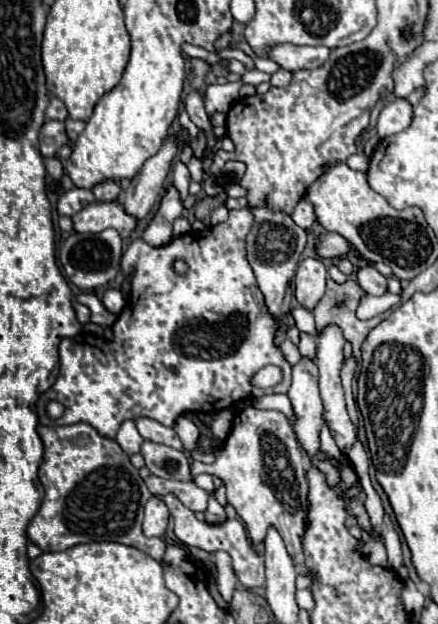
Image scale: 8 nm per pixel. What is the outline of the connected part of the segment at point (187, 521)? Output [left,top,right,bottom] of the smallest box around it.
[164,495,264,589]

